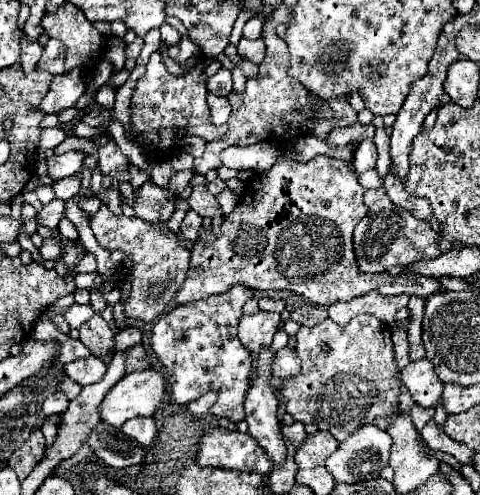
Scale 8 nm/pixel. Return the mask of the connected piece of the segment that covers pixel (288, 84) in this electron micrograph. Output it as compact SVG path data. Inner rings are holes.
M270 14L268 22L264 24L264 36L262 36L266 44L266 56L258 66L258 74L246 78L246 88L242 92L232 90L226 96L232 106L232 114L228 120L228 134L224 134L220 140L208 142L206 152L200 158L194 158L196 174L204 176L208 170L220 166L220 152L230 144L250 146L262 140L280 140L280 144L290 144L300 136L316 136L320 140L326 140L330 130L346 128L358 122L356 112L352 112L352 106L348 104L346 96L332 98L328 102L314 100L312 94L298 80L288 76L290 54L286 42L276 36L274 32L276 26L278 26L278 14Z

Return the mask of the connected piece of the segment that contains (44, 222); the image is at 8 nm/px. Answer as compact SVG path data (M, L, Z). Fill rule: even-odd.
M54 200L46 206L42 206L42 210L38 210L38 214L36 214L38 226L44 226L44 228L56 228L62 218L64 218L64 202L60 202L60 200Z

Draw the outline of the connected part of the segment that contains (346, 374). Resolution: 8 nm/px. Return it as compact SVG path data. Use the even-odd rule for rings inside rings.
M368 314L356 316L346 326L340 326L330 318L312 328L302 326L296 334L298 340L296 352L302 360L302 370L292 378L282 380L282 388L278 390L280 398L286 404L286 412L292 414L294 420L302 424L316 424L320 430L328 430L338 442L346 440L352 432L356 432L364 424L374 424L386 430L386 416L388 412L392 412L392 408L398 408L400 394L398 370L394 362L390 336L392 330Z

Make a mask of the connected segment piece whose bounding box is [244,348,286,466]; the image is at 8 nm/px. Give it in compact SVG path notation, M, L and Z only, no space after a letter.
M264 348L264 352L258 352L256 356L256 376L254 382L250 384L250 392L246 398L246 422L248 422L248 432L250 436L264 448L264 452L270 456L270 462L274 466L282 466L286 460L286 444L280 432L280 422L276 418L276 410L278 410L278 396L276 390L270 386L270 372L272 372L272 360L274 360L274 352L270 348Z

